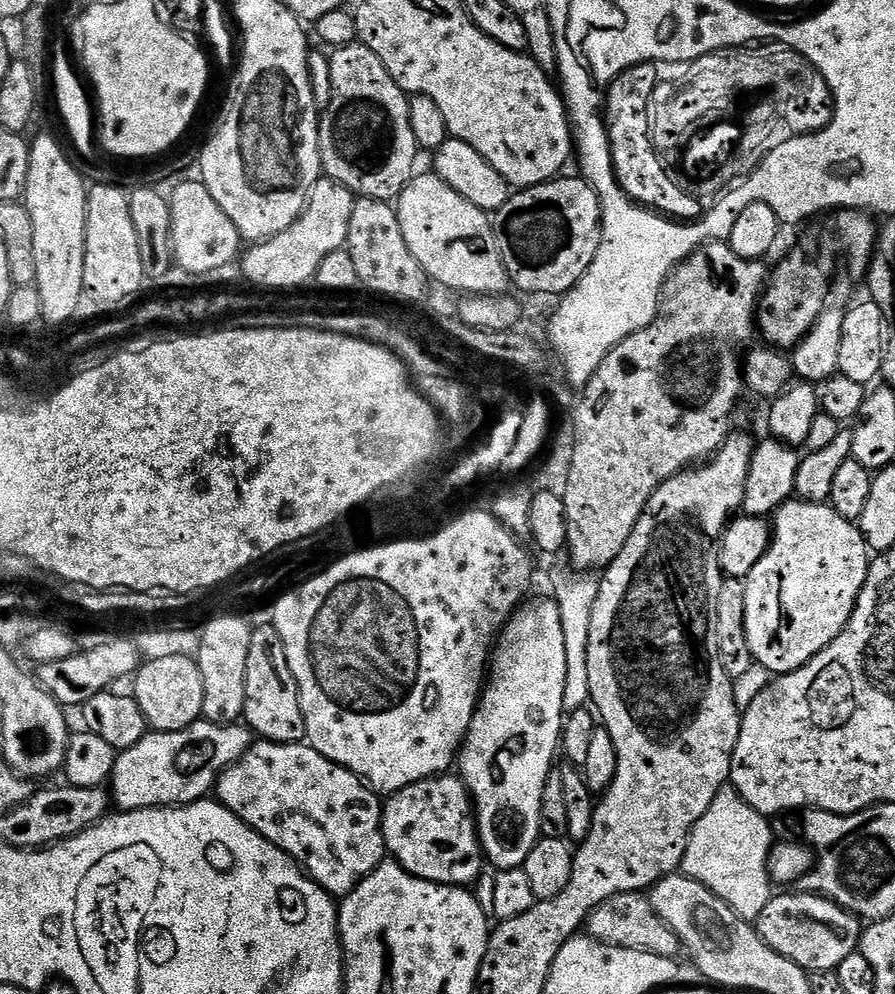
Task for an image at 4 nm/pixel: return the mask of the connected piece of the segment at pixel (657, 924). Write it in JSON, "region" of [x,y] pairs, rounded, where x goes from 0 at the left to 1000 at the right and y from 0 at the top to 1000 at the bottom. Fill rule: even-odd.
{"region":[[[713,897],[691,899],[669,909],[657,922],[655,938],[663,946],[673,948],[677,952],[735,960],[740,964],[750,966],[755,966],[762,958],[760,946],[753,940],[753,936],[749,936],[749,932],[744,932],[744,928],[735,924],[725,902]]]}

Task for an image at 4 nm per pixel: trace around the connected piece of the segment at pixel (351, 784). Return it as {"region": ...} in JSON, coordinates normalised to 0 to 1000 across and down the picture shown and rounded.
{"region":[[[291,744],[289,746],[283,747],[277,757],[270,759],[270,763],[266,763],[266,767],[261,767],[250,774],[249,779],[247,779],[245,785],[241,787],[239,801],[245,808],[256,813],[272,829],[279,831],[288,839],[293,839],[293,843],[297,843],[306,851],[314,853],[325,865],[331,866],[331,868],[335,870],[336,874],[339,874],[343,880],[349,882],[351,888],[363,893],[373,903],[383,903],[391,900],[392,897],[431,864],[429,835],[427,832],[426,802],[417,797],[402,782],[397,781],[391,775],[387,775],[382,771],[369,767],[369,763],[355,759],[355,755],[351,755],[343,747],[304,748],[301,744]]]}

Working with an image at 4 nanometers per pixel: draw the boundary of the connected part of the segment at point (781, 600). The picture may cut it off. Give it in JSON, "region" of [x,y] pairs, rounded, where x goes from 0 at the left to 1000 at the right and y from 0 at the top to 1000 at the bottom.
{"region":[[[886,501],[879,503],[873,511],[867,512],[865,516],[865,534],[863,536],[863,546],[858,548],[858,552],[845,568],[838,573],[838,577],[831,584],[831,630],[834,646],[840,655],[841,665],[851,670],[856,670],[856,674],[864,678],[875,678],[877,676],[886,676],[892,674],[901,666],[905,666],[916,657],[920,652],[927,650],[927,646],[932,646],[932,642],[936,642],[936,638],[941,638],[941,634],[945,630],[945,626],[950,622],[950,618],[956,609],[959,598],[963,594],[963,590],[968,586],[968,577],[970,576],[970,568],[972,566],[972,552],[970,546],[965,543],[964,537],[960,530],[953,524],[941,521],[941,517],[936,517],[924,506],[907,507],[903,503]]]}

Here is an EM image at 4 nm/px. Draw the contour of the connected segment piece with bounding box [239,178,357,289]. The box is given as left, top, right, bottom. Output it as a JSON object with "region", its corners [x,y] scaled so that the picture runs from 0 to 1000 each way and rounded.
{"region":[[[365,179],[353,181],[344,192],[340,214],[323,229],[315,231],[315,235],[306,235],[301,241],[283,244],[278,248],[282,251],[272,255],[267,266],[274,280],[291,290],[339,291],[347,287],[353,281],[355,268],[360,268],[360,260],[385,248],[391,211],[396,211],[398,200],[392,191],[382,187],[382,183]]]}

